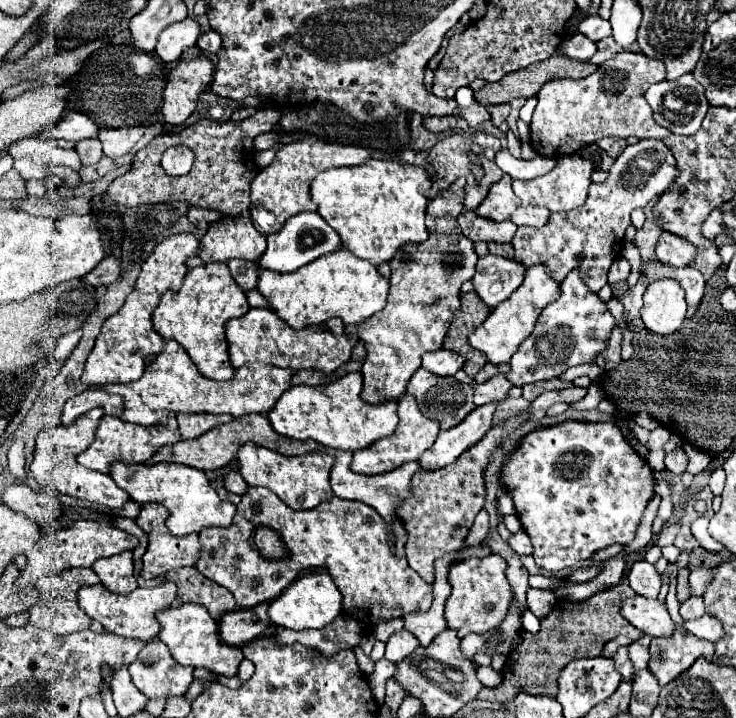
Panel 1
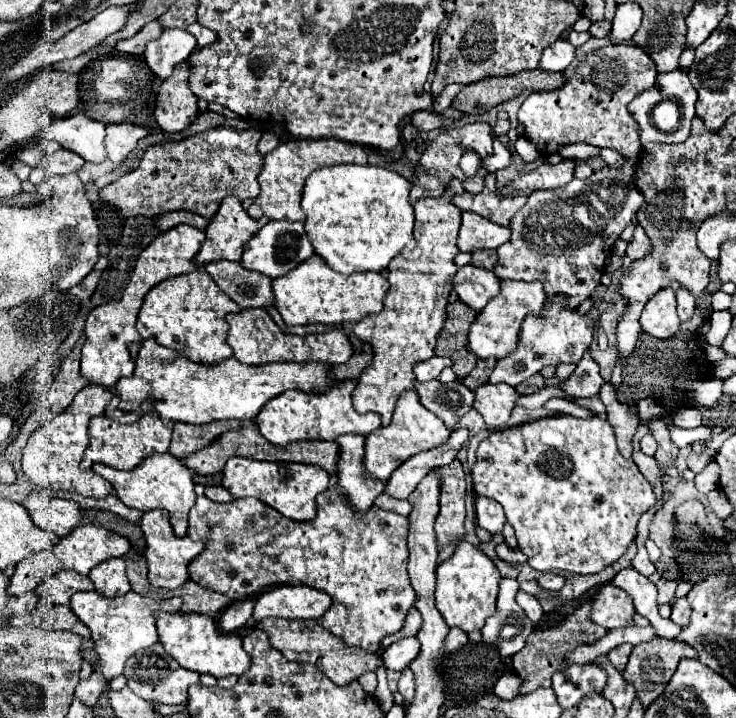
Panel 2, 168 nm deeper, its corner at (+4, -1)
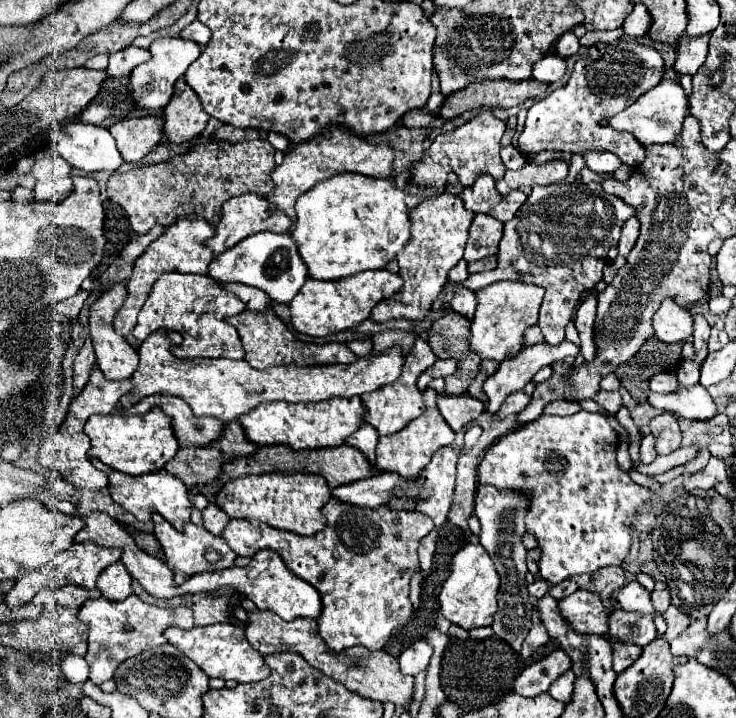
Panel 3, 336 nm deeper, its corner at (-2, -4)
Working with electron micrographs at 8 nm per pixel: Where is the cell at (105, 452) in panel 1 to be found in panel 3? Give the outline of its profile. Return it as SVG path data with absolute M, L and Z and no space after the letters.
M153 407L149 413L137 417L123 417L119 413L91 415L85 425L85 433L91 437L91 449L87 457L97 457L111 469L127 475L159 471L179 451L179 441L173 433L173 419L167 417L159 407Z

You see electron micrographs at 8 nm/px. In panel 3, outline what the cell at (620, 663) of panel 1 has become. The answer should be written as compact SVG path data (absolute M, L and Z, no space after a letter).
M621 643L613 647L613 669L617 673L625 671L627 667L631 667L635 663L635 659L639 657L641 647L633 645L633 643Z

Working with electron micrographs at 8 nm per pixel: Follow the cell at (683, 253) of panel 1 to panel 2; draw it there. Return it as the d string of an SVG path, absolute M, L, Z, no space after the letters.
M637 224L635 230L633 230L633 238L631 238L631 242L627 244L627 256L629 256L631 260L639 260L639 258L643 258L643 256L649 252L649 248L651 248L651 242L649 242L649 238L645 236L643 228Z

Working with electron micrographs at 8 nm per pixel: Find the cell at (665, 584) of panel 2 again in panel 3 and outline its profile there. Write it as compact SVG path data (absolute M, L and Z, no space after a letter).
M667 589L663 591L653 591L651 593L651 599L653 599L653 605L657 609L657 613L663 613L667 609L667 605L671 605L671 595Z

